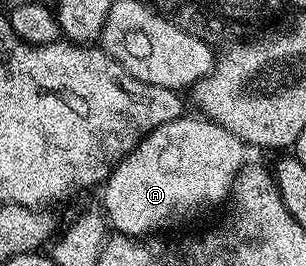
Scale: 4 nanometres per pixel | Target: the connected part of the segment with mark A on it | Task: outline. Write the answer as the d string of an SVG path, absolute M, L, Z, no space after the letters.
M183 116L156 128L106 179L100 190L101 209L117 233L137 239L154 236L231 197L238 174L247 165L248 147L220 124L197 117Z

